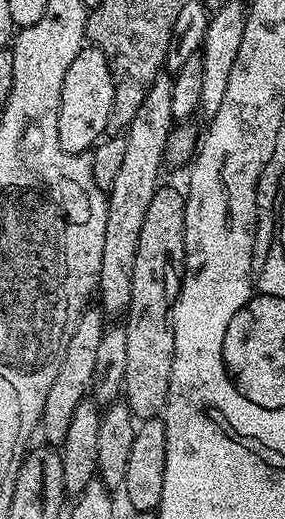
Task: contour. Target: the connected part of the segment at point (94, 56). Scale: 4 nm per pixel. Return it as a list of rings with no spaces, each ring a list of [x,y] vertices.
[[[83,47],[75,59],[71,59],[71,67],[67,67],[67,75],[63,79],[61,92],[61,110],[59,111],[59,143],[63,151],[68,153],[88,153],[109,128],[109,116],[113,110],[113,80],[107,67],[107,59],[103,51],[92,47]]]

